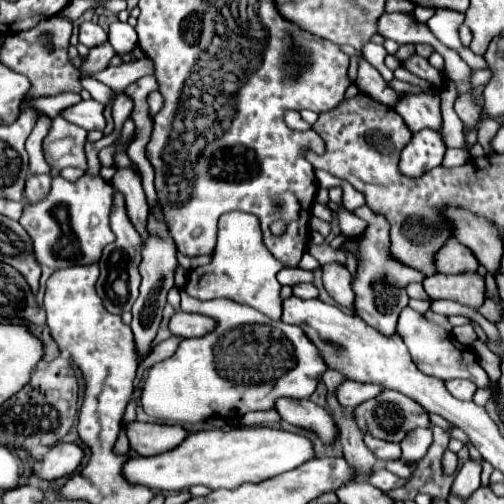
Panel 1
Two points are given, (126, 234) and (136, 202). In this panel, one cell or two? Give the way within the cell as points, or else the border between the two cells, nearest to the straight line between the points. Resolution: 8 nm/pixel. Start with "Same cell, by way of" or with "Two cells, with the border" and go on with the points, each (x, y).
Two cells, with the border (116, 191), (123, 194), (127, 216), (143, 240)

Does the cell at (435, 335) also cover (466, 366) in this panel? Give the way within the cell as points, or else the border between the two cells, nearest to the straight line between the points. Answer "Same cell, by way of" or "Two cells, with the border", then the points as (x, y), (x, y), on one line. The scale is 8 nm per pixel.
Same cell, by way of (444, 358)

